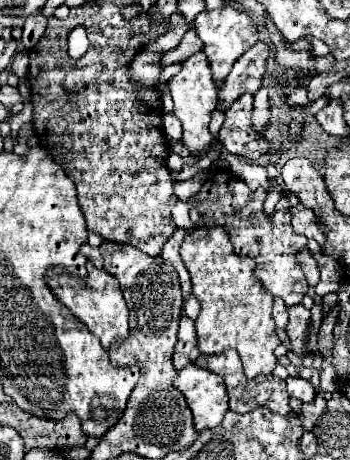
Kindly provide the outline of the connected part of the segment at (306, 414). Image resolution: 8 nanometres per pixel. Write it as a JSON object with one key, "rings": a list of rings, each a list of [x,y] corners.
{"rings":[[[317,396],[315,402],[311,402],[311,404],[303,404],[303,410],[301,410],[301,414],[299,414],[299,418],[303,420],[303,428],[305,428],[305,430],[313,430],[317,418],[325,412],[326,407],[327,402],[325,402],[325,398],[321,398],[321,396]]]}

